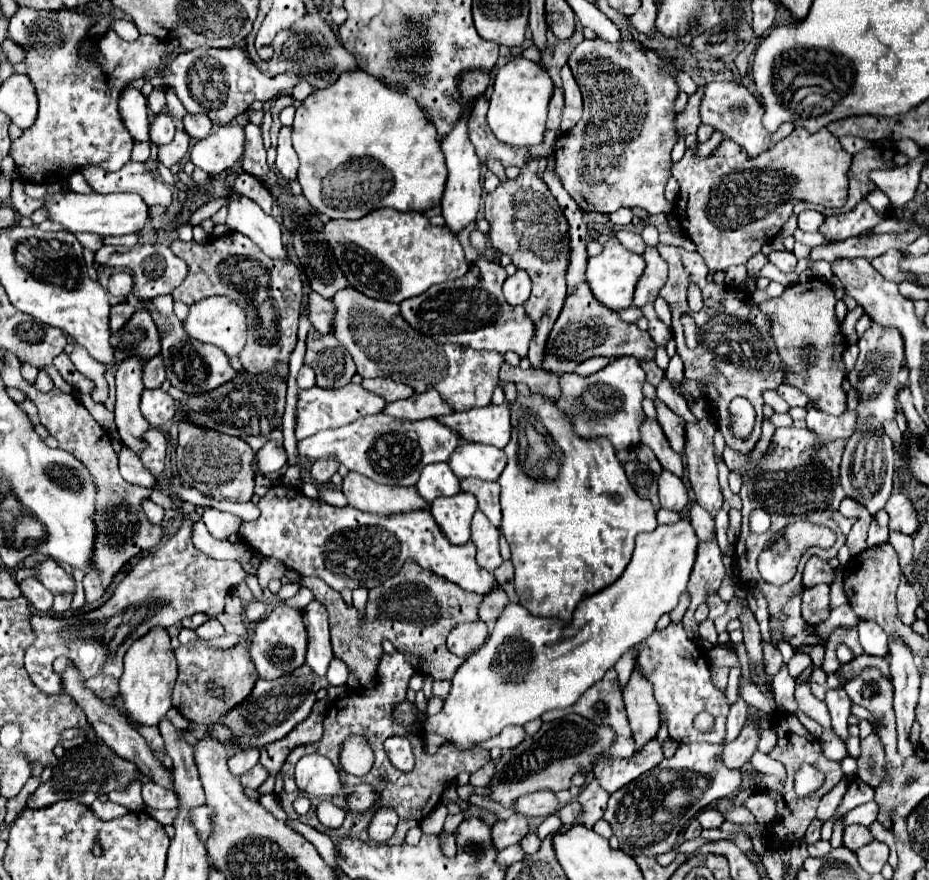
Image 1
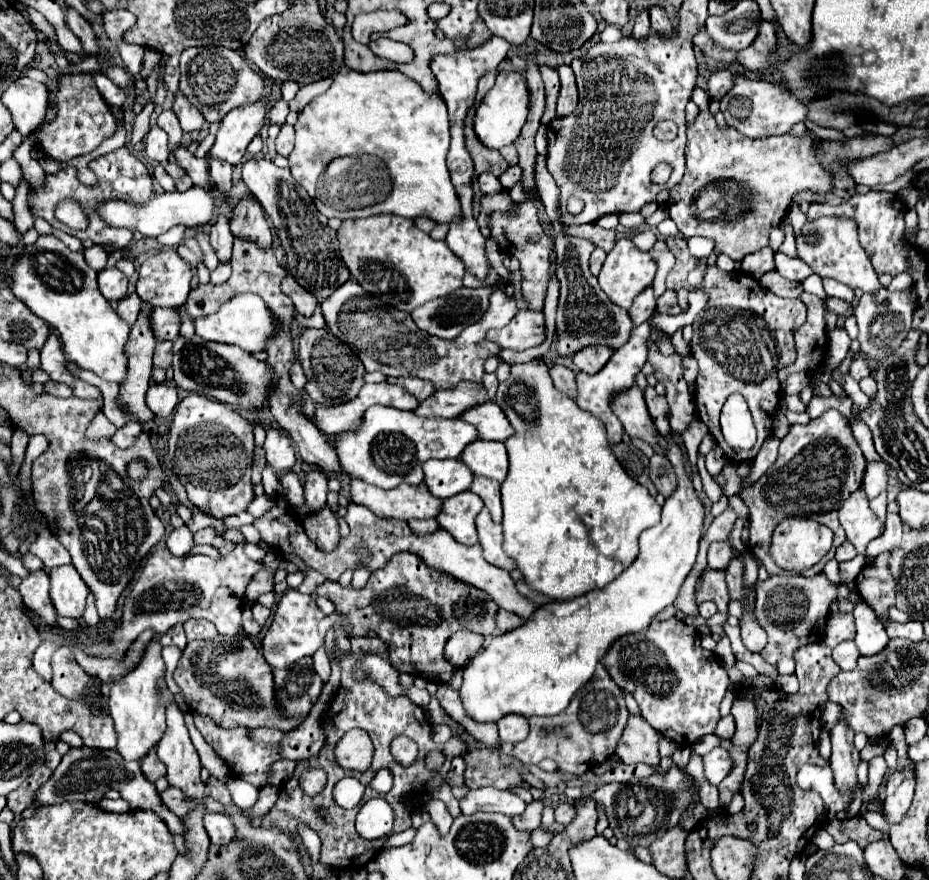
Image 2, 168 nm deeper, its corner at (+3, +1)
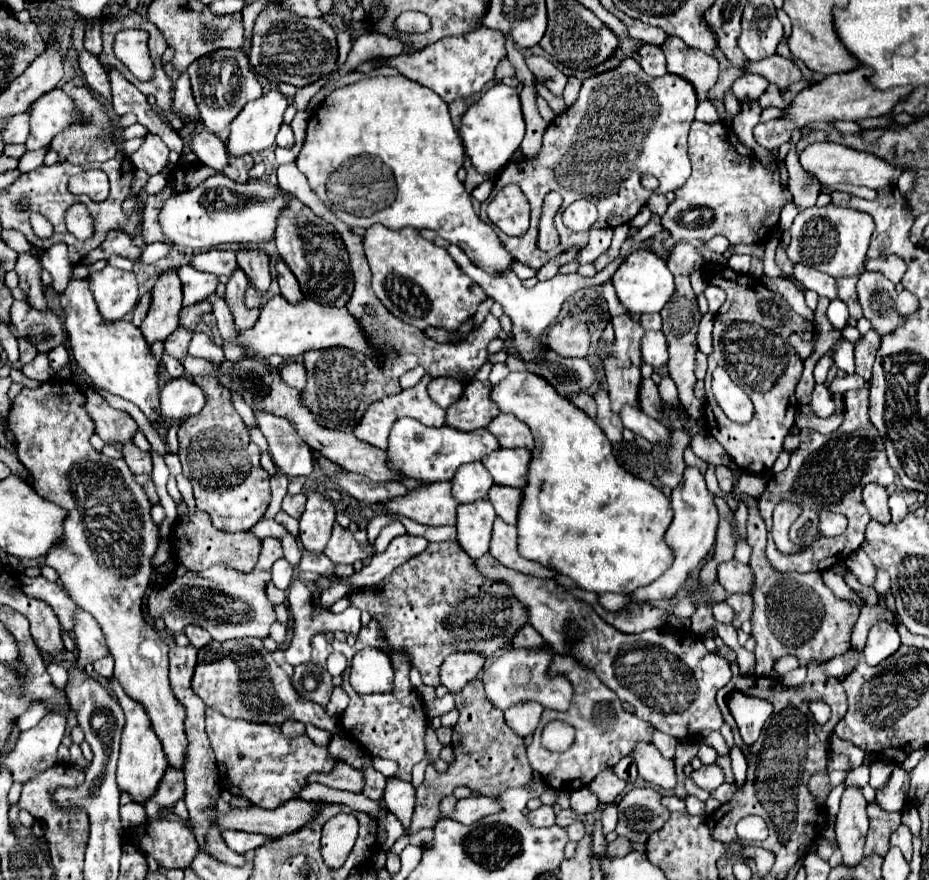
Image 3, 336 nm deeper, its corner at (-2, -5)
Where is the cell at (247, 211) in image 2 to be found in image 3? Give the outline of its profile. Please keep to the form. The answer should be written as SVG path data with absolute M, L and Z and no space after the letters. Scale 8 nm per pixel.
M237 250L237 264L261 294L269 290L271 266L269 256L263 250Z

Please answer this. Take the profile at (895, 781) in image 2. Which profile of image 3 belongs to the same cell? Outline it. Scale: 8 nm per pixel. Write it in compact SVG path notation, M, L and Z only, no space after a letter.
M901 824L893 834L891 834L891 846L899 846L903 856L907 860L911 860L911 854L913 854L913 846L911 846L911 830L909 826Z

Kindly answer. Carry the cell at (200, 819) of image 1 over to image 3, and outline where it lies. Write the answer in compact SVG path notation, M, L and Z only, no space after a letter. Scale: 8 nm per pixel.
M223 830L221 836L223 836L225 844L233 852L239 852L239 854L243 854L251 848L257 848L269 840L269 836L263 836L263 834L249 834L249 832L237 832L237 830Z

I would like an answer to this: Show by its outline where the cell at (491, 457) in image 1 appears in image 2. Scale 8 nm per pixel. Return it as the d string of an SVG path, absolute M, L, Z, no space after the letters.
M474 440L466 446L460 458L476 472L476 476L486 476L502 482L508 474L508 452L504 442Z

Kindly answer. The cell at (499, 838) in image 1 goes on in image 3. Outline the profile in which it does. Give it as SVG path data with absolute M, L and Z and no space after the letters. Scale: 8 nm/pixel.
M541 806L527 814L531 826L553 826L555 824L555 812L551 806Z

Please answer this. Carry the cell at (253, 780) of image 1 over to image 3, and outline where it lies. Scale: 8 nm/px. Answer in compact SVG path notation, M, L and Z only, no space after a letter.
M341 760L335 762L335 768L331 772L327 772L327 774L315 772L315 776L309 776L307 782L315 782L315 778L317 778L317 782L321 782L329 788L339 788L339 790L349 790L349 792L361 792L361 788L363 788L361 772Z

